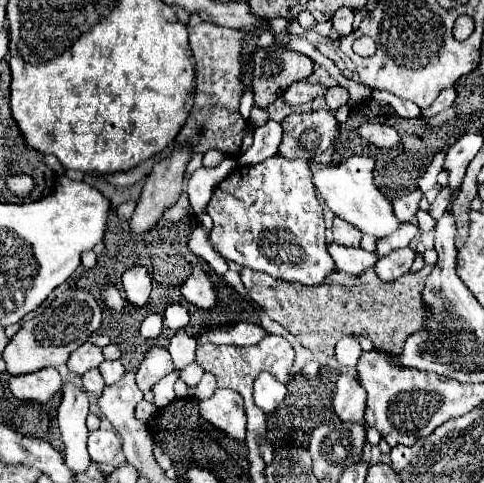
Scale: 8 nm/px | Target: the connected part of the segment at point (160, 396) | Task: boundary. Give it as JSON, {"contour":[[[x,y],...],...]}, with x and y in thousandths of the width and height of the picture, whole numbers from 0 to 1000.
{"contour":[[[333,785],[333,789],[316,801],[316,810],[320,810],[320,839],[324,839],[329,847],[337,847],[341,839],[349,839],[349,834],[357,830],[357,797],[349,797],[345,785]]]}

